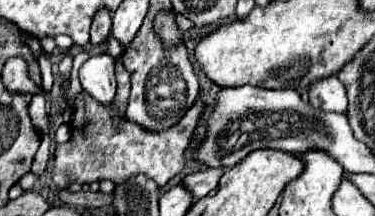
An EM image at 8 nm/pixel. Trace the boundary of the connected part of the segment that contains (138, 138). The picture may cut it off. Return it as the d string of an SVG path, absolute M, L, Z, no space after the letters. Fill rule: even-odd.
M117 62L117 94L111 104L99 104L87 92L79 92L73 100L73 114L69 122L71 138L65 144L57 144L53 154L53 182L59 188L67 188L73 182L91 184L101 180L111 180L123 184L137 174L145 174L155 180L159 186L165 186L171 178L185 170L185 154L193 140L195 128L207 104L197 98L197 102L185 112L185 116L161 132L147 130L125 116L129 98L129 74L123 68L123 62ZM111 112L119 114L119 126L115 126Z

